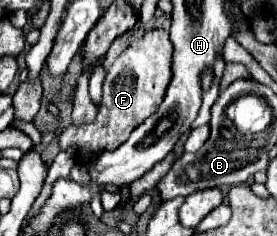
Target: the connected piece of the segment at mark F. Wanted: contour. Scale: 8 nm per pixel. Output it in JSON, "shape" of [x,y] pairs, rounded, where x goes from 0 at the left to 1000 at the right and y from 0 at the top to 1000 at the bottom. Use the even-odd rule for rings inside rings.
{"shape":[[[588,119],[531,127],[502,178],[444,212],[386,297],[350,500],[329,525],[256,525],[227,542],[227,559],[213,568],[213,627],[271,627],[271,661],[314,695],[350,653],[437,619],[437,602],[451,602],[466,568],[495,534],[509,534],[509,517],[523,517],[523,500],[538,500],[538,483],[552,483],[552,466],[567,466],[567,449],[581,441],[617,331],[617,229],[625,186],[610,178],[610,136]]]}

